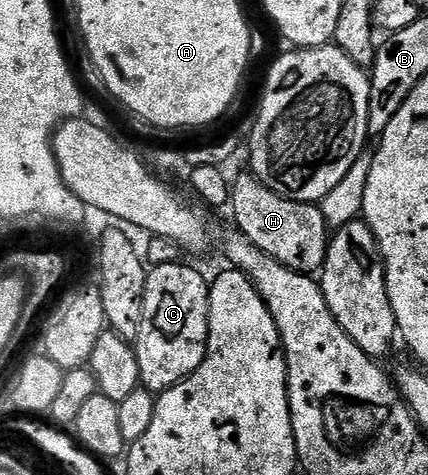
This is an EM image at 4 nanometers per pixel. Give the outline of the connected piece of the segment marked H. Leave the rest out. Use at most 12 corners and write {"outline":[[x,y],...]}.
{"outline":[[245,172],[230,190],[235,229],[294,272],[323,270],[330,227]]}

